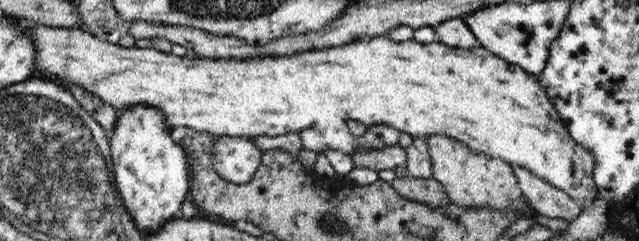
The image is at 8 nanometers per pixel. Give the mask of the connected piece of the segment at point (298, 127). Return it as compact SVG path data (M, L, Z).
M32 25L22 27L22 35L26 39L33 39L35 47L37 47L37 71L45 73L47 80L49 77L57 77L63 79L67 83L75 83L76 87L81 87L82 91L87 91L90 95L97 96L106 104L113 106L119 113L129 111L133 107L139 105L148 105L156 111L161 111L165 116L165 124L171 129L176 127L191 127L196 132L209 132L214 136L217 133L229 133L231 137L253 137L255 135L269 135L275 137L276 135L285 135L289 131L298 131L313 129L327 129L327 127L335 127L339 129L343 123L347 125L347 120L360 121L365 125L381 125L393 126L399 131L415 136L428 136L437 134L438 136L452 137L455 140L469 146L470 151L477 152L478 155L491 156L493 159L503 160L512 167L525 168L533 175L541 178L543 181L550 183L562 192L571 196L574 200L580 201L583 204L590 204L599 197L599 188L596 185L593 173L597 165L595 153L587 146L583 146L577 142L572 134L568 132L567 126L564 125L560 117L559 110L555 106L555 102L548 97L547 90L537 82L537 78L523 69L518 68L518 65L509 64L507 61L501 59L498 55L491 53L483 46L473 47L471 49L452 48L448 45L443 45L441 42L433 42L422 44L418 41L405 40L398 42L389 38L387 35L374 36L370 41L359 41L358 39L349 42L348 44L339 47L330 47L327 49L312 49L304 52L294 53L293 55L284 56L261 56L245 59L223 59L223 58L187 58L187 56L178 56L173 53L164 53L154 48L138 48L124 47L120 44L113 44L107 42L106 39L95 37L93 34L85 31L85 29L69 28L68 26L45 26Z

